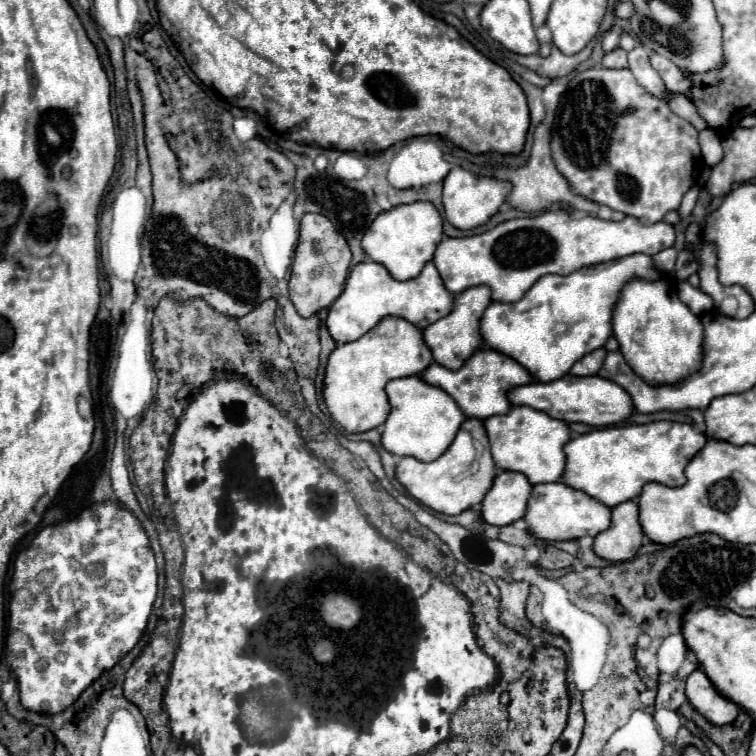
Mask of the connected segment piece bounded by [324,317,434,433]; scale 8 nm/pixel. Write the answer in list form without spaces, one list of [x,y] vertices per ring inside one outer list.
[[[384,317],[376,327],[372,327],[366,335],[362,335],[358,341],[352,343],[342,343],[338,345],[326,367],[326,379],[324,379],[324,401],[338,425],[342,425],[348,433],[362,433],[374,427],[380,427],[388,415],[390,415],[390,401],[384,391],[386,383],[398,377],[408,377],[408,375],[420,375],[430,363],[432,363],[432,351],[426,347],[422,329],[412,325],[406,319],[400,317]]]

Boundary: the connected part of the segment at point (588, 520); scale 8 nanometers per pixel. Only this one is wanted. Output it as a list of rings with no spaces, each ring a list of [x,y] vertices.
[[[564,481],[556,483],[540,483],[534,485],[530,501],[528,501],[528,511],[524,515],[530,533],[536,539],[546,539],[546,541],[568,541],[568,539],[580,539],[584,535],[596,537],[600,531],[608,529],[610,525],[610,507],[604,503],[592,499],[584,491],[578,491]]]

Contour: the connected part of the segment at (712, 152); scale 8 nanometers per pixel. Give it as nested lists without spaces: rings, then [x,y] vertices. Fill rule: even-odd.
[[[704,129],[700,131],[700,149],[706,165],[718,165],[724,157],[722,151],[722,135],[716,133],[714,129]]]

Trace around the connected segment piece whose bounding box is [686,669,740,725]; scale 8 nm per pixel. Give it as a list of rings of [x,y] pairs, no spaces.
[[[696,669],[686,681],[688,701],[714,725],[734,723],[740,707],[716,691],[712,681],[702,669]]]

